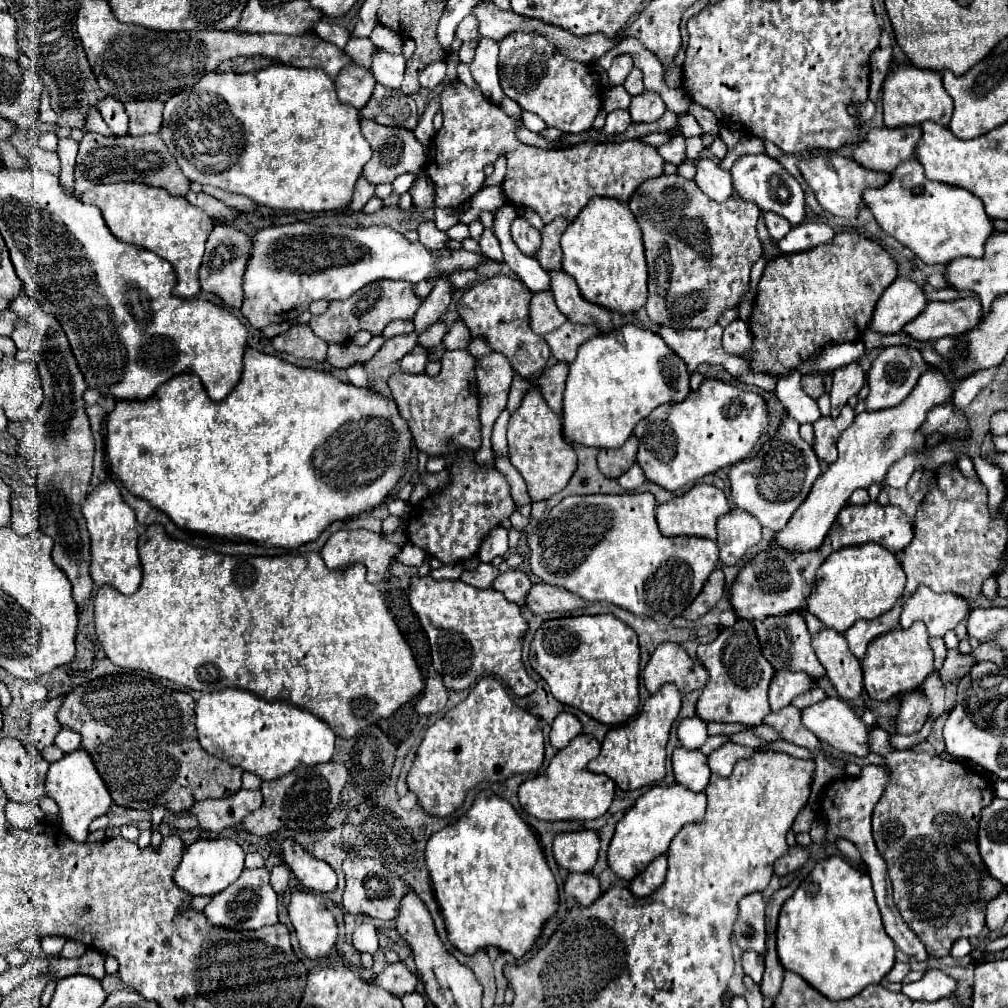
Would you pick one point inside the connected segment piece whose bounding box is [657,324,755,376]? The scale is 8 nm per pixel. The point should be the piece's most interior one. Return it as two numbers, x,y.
695,346

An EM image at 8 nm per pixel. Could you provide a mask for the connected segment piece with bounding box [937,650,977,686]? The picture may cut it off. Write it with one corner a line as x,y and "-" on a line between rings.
947,650
947,658
943,662
943,666
937,670
937,676
941,678
941,682
947,684
955,684
957,680
961,680
961,676
975,664
975,656
973,654
961,654
959,650

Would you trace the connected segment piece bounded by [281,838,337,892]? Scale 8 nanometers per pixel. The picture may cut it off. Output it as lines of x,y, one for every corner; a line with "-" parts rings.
285,838
281,844
283,862
291,868
293,876
309,890
315,892
331,892
337,886
337,874
327,864
311,856
299,842

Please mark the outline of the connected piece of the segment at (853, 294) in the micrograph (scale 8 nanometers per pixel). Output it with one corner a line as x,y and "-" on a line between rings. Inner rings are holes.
841,232
829,244
769,260
749,320
753,350
745,358
759,372
785,376
821,346
861,338
877,300
895,278
897,262
889,252
857,232

